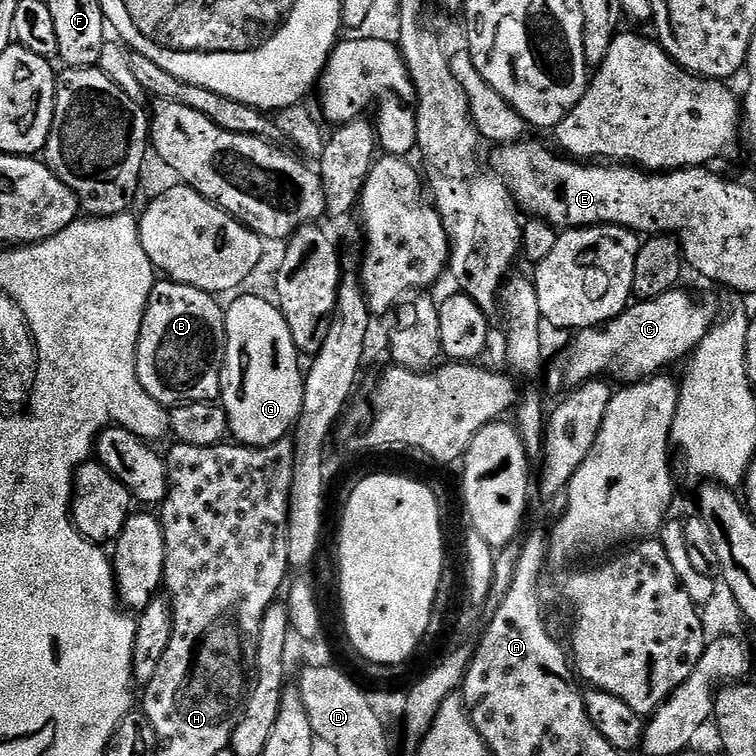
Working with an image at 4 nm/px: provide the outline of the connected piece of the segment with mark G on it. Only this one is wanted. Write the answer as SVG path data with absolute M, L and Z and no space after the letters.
M237 295L232 305L227 305L224 314L224 325L226 326L226 342L228 345L224 347L224 369L220 375L220 398L219 403L226 410L228 415L228 428L230 436L237 444L248 444L252 448L265 448L270 446L274 442L285 439L295 429L296 419L300 417L300 411L302 410L302 398L304 397L304 377L306 375L305 369L300 368L300 361L302 361L302 355L299 349L296 348L294 338L291 337L290 326L287 325L286 318L280 312L280 309L270 299L263 300L260 296L240 296Z

